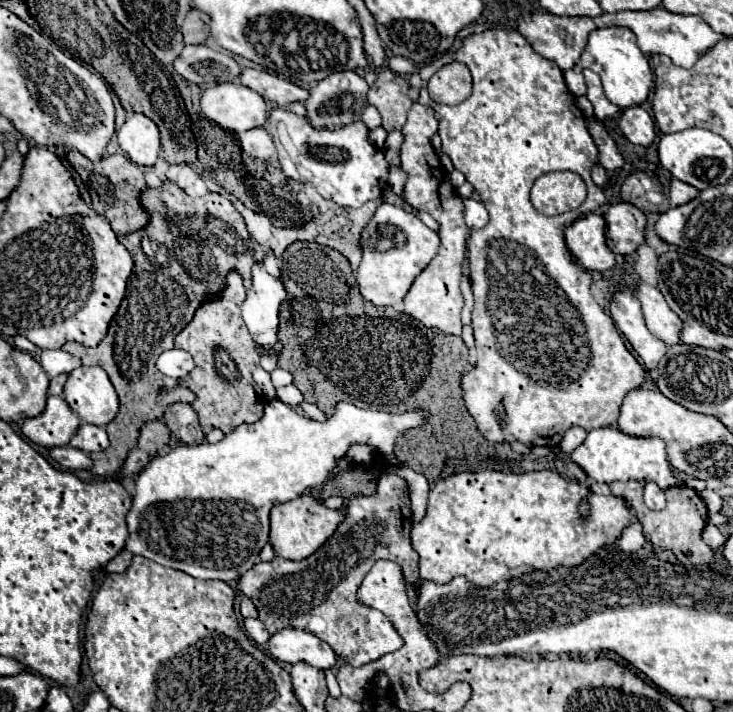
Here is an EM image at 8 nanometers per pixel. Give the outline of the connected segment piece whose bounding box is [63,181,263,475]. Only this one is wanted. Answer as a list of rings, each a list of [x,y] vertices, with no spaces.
[[[165,181],[161,189],[143,189],[139,203],[149,215],[147,227],[117,237],[135,261],[125,293],[129,321],[119,321],[119,315],[117,321],[113,317],[109,335],[95,349],[87,349],[79,343],[63,345],[63,349],[79,357],[83,365],[103,367],[121,401],[117,417],[107,425],[111,451],[91,453],[91,471],[95,475],[115,475],[123,467],[127,453],[137,445],[141,427],[147,421],[163,417],[163,403],[159,395],[151,391],[163,391],[163,387],[169,391],[179,389],[175,379],[155,369],[157,357],[173,349],[173,337],[193,319],[193,313],[207,295],[223,289],[225,275],[231,269],[237,269],[241,277],[249,281],[251,265],[263,261],[263,249],[247,233],[243,217],[235,205],[219,193],[193,199],[175,183]]]

